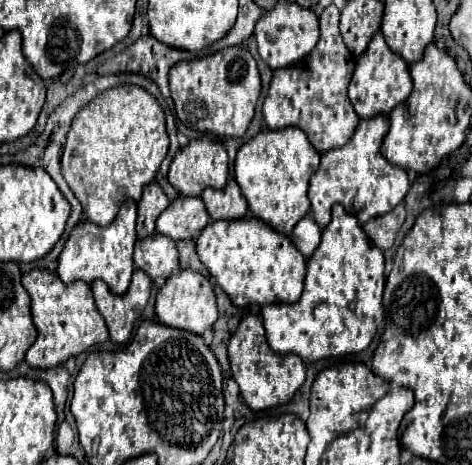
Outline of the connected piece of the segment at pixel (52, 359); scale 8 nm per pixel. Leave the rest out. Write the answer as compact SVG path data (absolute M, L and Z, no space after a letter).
M34 269L30 273L26 273L22 277L22 285L28 291L28 295L32 297L32 319L34 325L38 329L38 339L34 341L34 345L28 349L26 353L26 363L34 369L48 369L48 367L56 367L64 361L68 361L70 357L76 357L78 353L84 353L86 349L90 349L92 345L100 345L108 339L108 329L106 323L102 319L102 315L98 313L96 305L94 305L94 297L90 291L90 285L84 281L74 281L70 285L62 283L60 277L52 271L46 269Z

